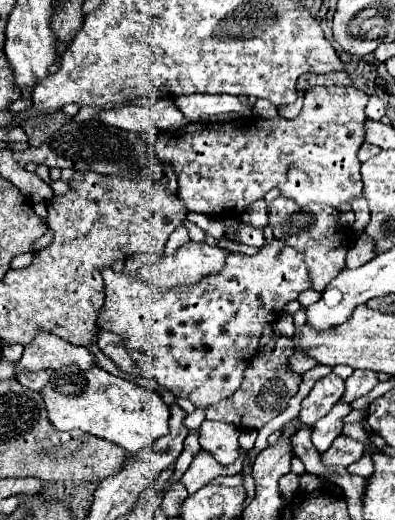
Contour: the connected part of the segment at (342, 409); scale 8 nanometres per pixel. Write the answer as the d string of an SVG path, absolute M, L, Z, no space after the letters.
M338 402L324 418L320 418L314 428L312 428L312 442L314 442L314 448L324 454L334 438L338 438L342 434L342 426L344 426L344 416L350 414L350 404L346 402Z

